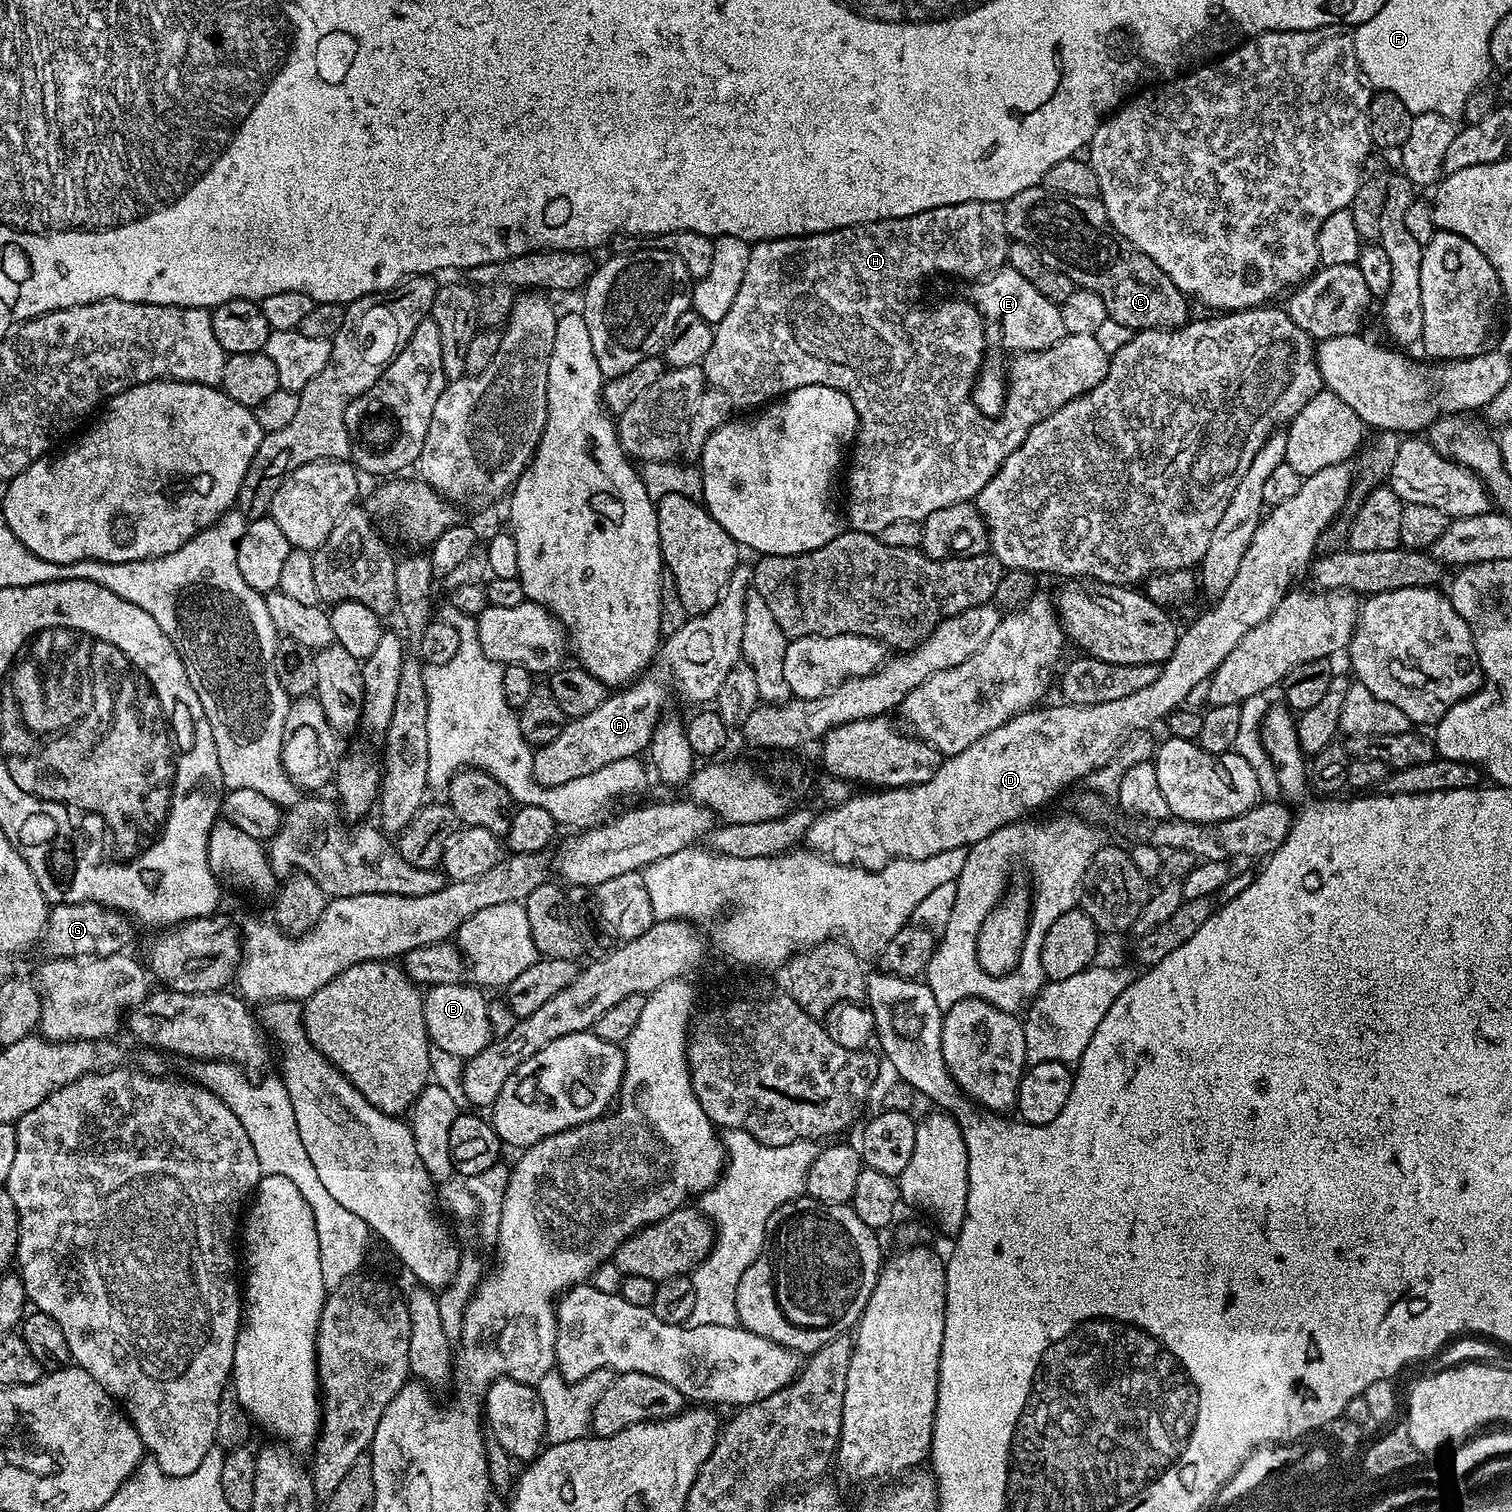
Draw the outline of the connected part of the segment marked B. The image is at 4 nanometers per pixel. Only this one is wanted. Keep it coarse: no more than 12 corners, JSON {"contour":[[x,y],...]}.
{"contour":[[468,982],[423,993],[428,1039],[467,1058],[493,1039],[489,997]]}

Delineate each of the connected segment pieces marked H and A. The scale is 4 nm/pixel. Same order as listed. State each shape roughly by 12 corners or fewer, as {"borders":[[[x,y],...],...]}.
{"borders":[[[1000,204],[757,240],[707,383],[830,386],[860,419],[846,520],[971,501],[1110,353],[1011,357],[983,416],[975,303]],[[752,568],[631,684],[532,753],[542,786],[639,757],[672,688],[715,701],[741,663]]]}

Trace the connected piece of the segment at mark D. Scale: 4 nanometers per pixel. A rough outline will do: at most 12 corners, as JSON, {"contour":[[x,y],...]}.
{"contour":[[1352,489],[1267,509],[1158,678],[1019,712],[913,788],[825,807],[807,847],[878,872],[968,848],[1091,777],[1282,602]]}

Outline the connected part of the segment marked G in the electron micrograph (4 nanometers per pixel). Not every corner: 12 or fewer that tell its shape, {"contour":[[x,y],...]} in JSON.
{"contour":[[94,902],[53,904],[42,945],[52,958],[113,956],[133,921]]}

